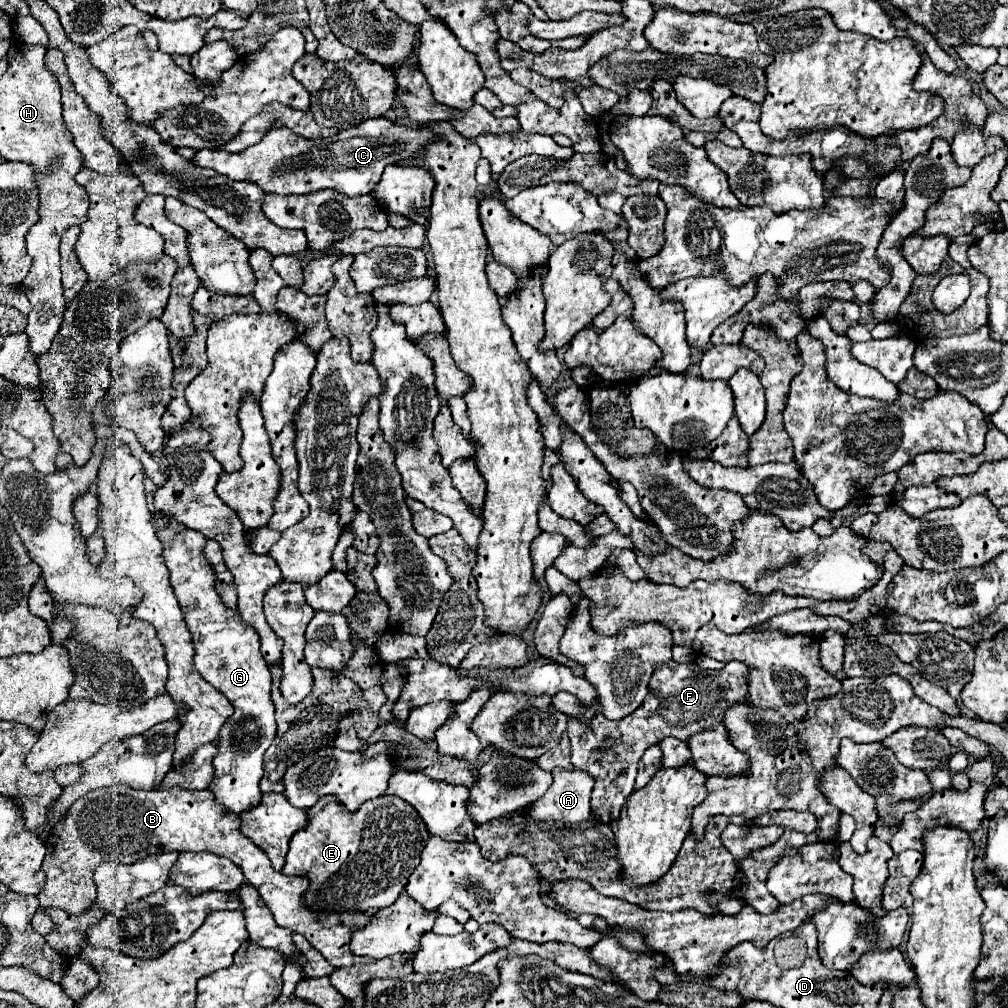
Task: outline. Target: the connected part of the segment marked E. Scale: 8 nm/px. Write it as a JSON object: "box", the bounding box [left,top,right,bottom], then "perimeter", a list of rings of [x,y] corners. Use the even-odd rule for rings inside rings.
{"box":[283,796,429,914],"perimeter":[[[323,796],[313,808],[307,810],[309,824],[293,834],[289,842],[287,860],[283,872],[289,876],[309,878],[309,888],[303,894],[303,902],[311,912],[369,912],[375,914],[381,908],[393,904],[393,900],[405,890],[413,868],[419,864],[419,856],[429,840],[429,830],[419,812],[401,798],[379,796],[361,804],[357,812],[349,812],[335,796]]]}

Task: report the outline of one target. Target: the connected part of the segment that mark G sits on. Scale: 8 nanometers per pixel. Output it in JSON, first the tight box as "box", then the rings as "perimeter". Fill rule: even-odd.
{"box":[157,520,275,814],"perimeter":[[[177,520],[167,528],[157,530],[163,544],[163,560],[169,570],[169,580],[183,610],[185,624],[193,636],[195,656],[193,668],[219,692],[227,696],[235,712],[219,732],[219,752],[213,758],[215,776],[209,784],[215,800],[231,814],[239,814],[261,800],[259,780],[263,778],[263,754],[275,738],[275,708],[271,702],[271,672],[259,652],[257,632],[245,624],[237,610],[223,606],[215,592],[215,574],[201,550],[207,538],[189,530]]]}

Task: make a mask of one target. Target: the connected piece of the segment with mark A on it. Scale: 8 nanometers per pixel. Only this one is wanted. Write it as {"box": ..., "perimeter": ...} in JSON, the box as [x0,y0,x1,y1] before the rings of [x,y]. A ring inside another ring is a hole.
{"box":[529,770,593,824],"perimeter":[[[553,770],[553,784],[541,800],[529,806],[529,816],[535,822],[563,822],[575,824],[589,820],[593,776],[581,770]]]}

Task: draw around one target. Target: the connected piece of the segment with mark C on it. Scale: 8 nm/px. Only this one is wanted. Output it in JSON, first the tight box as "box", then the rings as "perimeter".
{"box":[193,118,433,196],"perimeter":[[[387,118],[365,120],[353,128],[341,130],[337,136],[327,140],[309,140],[289,132],[287,128],[273,128],[253,148],[231,154],[223,150],[197,150],[193,164],[201,168],[211,168],[225,174],[229,180],[255,182],[265,194],[309,194],[323,188],[333,188],[345,196],[369,194],[381,180],[385,166],[397,164],[409,158],[415,150],[421,150],[433,132],[427,128],[405,128],[395,126]]]}

